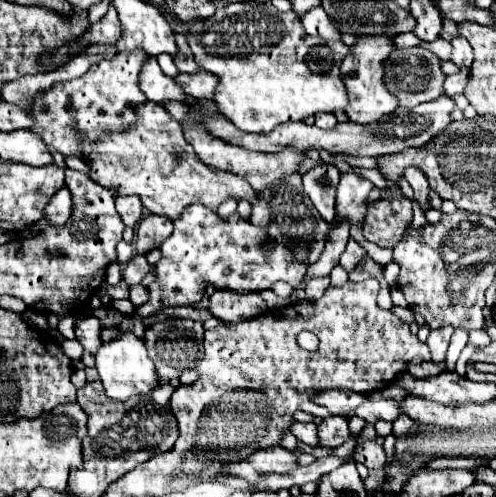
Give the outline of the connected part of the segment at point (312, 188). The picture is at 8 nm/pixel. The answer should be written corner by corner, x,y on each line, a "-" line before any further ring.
320,165
302,175
304,191
312,199
314,207
322,215
326,223
334,219
334,201
336,201
336,187
340,183
340,171
334,165

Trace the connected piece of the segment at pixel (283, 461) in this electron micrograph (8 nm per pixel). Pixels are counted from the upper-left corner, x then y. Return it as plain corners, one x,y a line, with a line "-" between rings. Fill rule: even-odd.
272,447
266,451
258,451
252,457
246,459
256,471
260,473
288,473
292,469
298,469
298,459
292,451
286,451
284,447

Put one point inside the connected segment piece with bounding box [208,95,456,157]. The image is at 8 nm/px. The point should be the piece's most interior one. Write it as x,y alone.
405,128

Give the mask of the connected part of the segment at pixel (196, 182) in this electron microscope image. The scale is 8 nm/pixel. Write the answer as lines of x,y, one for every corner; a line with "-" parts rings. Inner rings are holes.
192,99
186,103
170,101
164,103
164,107
152,101
138,105
138,121
128,131
102,135
96,145
86,145
84,151
90,157
92,181
102,187
116,187
118,195
138,195
150,213
166,215
170,219
178,219
180,211
192,203
200,203
212,211
228,199
256,203
256,191
244,179
226,171
210,169
184,141
182,127
176,121
182,121
182,117
192,109
-
164,109
168,109
170,115

